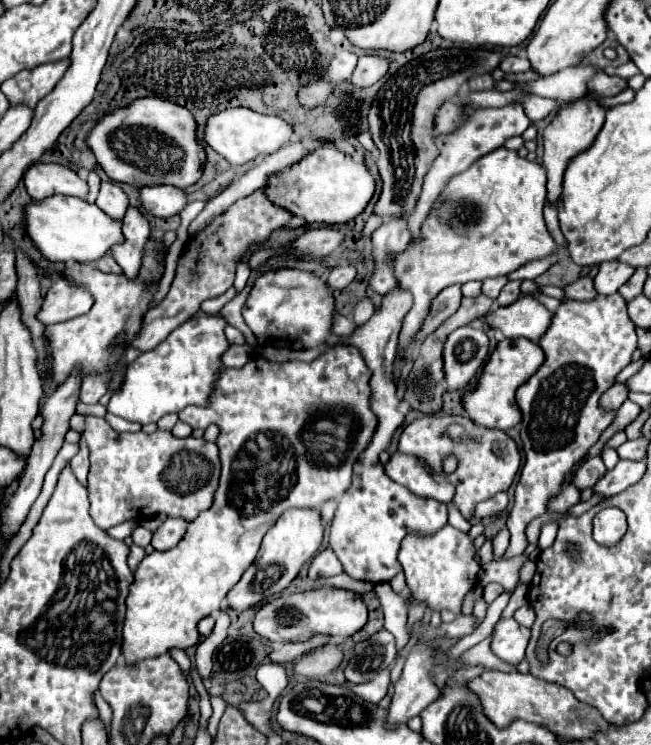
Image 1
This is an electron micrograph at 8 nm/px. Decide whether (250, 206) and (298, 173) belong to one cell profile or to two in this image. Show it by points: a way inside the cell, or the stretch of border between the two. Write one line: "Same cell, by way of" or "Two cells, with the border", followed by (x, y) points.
Two cells, with the border (262, 189), (264, 195), (274, 205), (277, 205), (277, 208), (285, 209), (286, 211), (292, 213), (293, 216)

